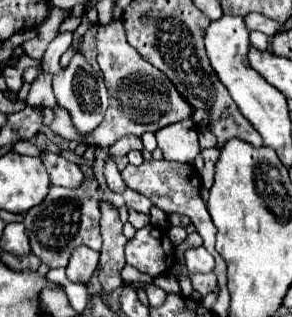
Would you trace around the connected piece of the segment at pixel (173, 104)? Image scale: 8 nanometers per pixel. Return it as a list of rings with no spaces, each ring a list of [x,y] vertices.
[[[113,20],[109,26],[99,26],[97,52],[99,52],[97,62],[101,72],[105,74],[105,86],[109,90],[109,102],[113,104],[107,108],[103,122],[91,134],[87,134],[87,138],[83,138],[71,126],[71,116],[67,110],[55,106],[55,122],[49,128],[61,138],[79,138],[87,142],[87,146],[109,148],[113,142],[117,142],[123,136],[141,136],[145,132],[157,132],[193,114],[195,108],[189,102],[185,102],[185,98],[175,90],[171,80],[161,70],[145,62],[137,54],[137,50],[127,42],[121,20]]]

